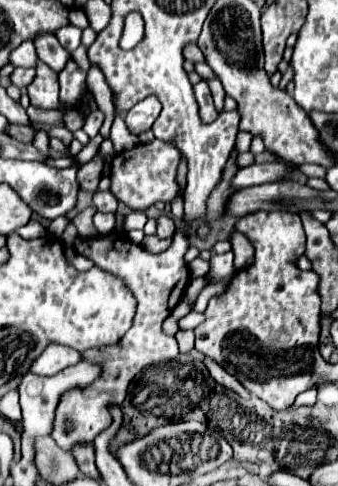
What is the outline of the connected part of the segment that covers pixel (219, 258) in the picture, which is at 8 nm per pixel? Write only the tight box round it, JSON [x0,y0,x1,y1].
[208,251,234,283]

